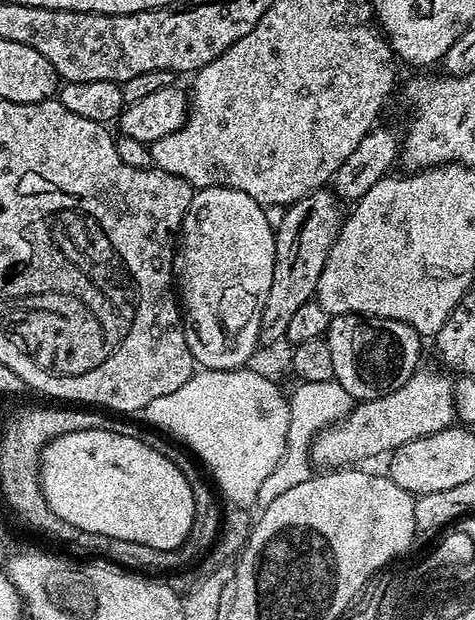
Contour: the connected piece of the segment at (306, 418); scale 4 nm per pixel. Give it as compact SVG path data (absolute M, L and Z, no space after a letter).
M337 380L325 383L309 383L304 381L296 384L296 389L289 393L287 406L289 407L289 435L285 439L285 455L281 457L281 463L261 483L261 491L257 491L255 505L265 507L273 503L279 495L285 495L291 487L297 487L299 483L305 483L313 475L313 462L311 460L311 445L315 438L325 429L344 421L350 415L353 408L353 398L345 387Z

